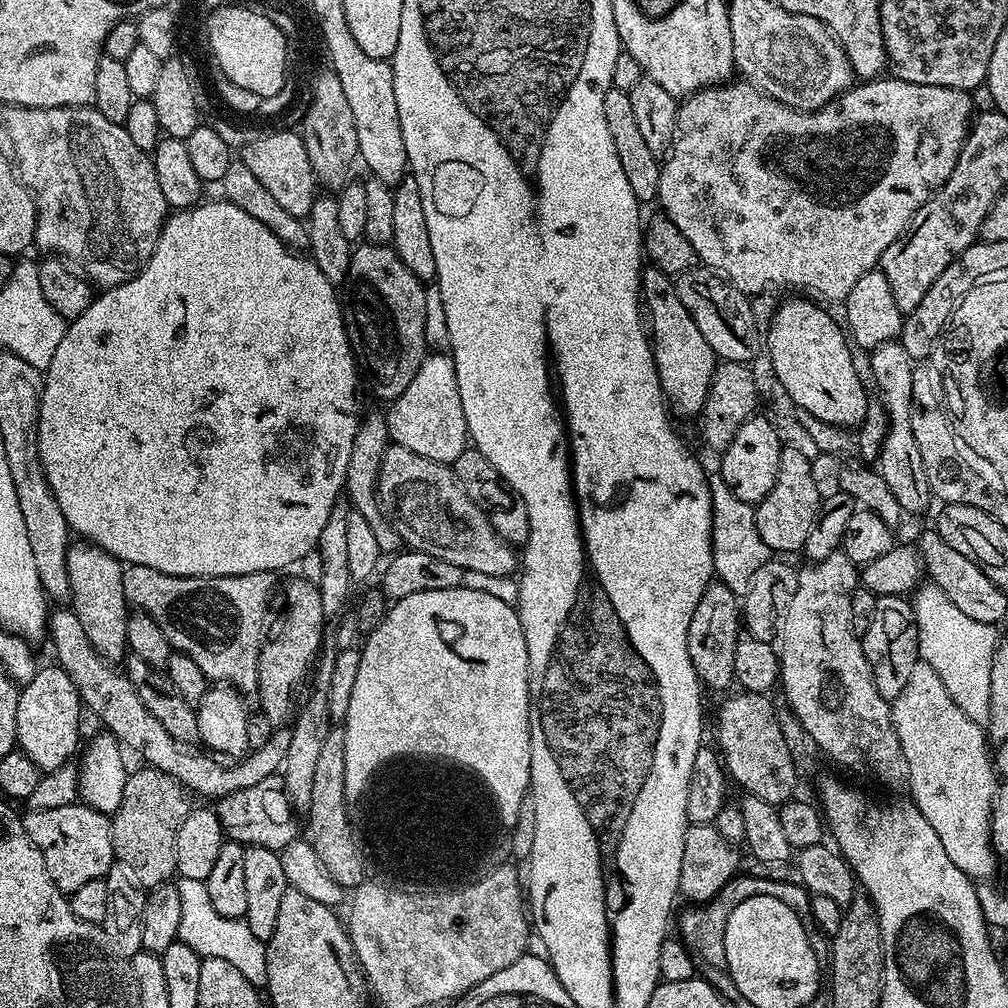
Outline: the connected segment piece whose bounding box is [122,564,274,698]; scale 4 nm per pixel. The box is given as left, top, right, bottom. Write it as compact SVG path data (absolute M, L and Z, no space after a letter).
M128 564L122 574L122 590L126 594L129 605L133 609L147 613L158 624L158 630L162 630L162 634L166 634L166 638L172 644L173 649L184 656L194 658L194 662L198 662L202 674L206 674L206 678L210 682L219 682L221 685L231 686L236 692L243 694L245 697L252 698L256 696L256 665L260 662L260 649L262 647L260 623L263 622L264 611L268 608L268 595L272 592L272 579L274 579L274 576L270 572L251 572L250 574L242 574L241 576L226 576L223 574L215 576L171 576L165 572L154 570L150 566Z

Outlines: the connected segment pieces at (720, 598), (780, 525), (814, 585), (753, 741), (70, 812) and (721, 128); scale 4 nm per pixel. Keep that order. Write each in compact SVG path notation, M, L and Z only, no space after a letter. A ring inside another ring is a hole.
M713 582L698 598L698 606L694 606L694 615L690 617L690 626L686 634L686 646L690 650L690 662L696 671L696 677L705 689L713 688L720 692L723 688L733 687L734 674L734 646L736 639L742 635L742 604L738 596L721 582Z
M781 447L774 490L770 490L770 494L766 494L766 498L762 498L759 504L755 505L758 534L772 554L799 553L810 535L810 530L816 525L822 491L820 492L819 486L816 485L816 476L812 473L812 468L813 461L807 460L801 451Z
M843 550L831 552L826 558L817 560L807 565L809 568L800 568L798 572L798 586L794 598L790 602L790 606L786 610L783 621L778 629L778 655L780 658L780 678L779 687L784 687L783 699L787 701L789 707L792 708L794 714L798 716L799 722L802 722L807 733L814 738L817 746L820 747L821 753L825 757L827 755L836 764L841 764L844 768L865 768L868 772L873 772L876 776L900 776L905 775L904 755L902 754L902 746L898 742L898 734L892 725L892 705L889 701L882 698L882 694L878 694L878 690L874 686L874 674L870 670L870 662L866 662L866 654L861 637L854 634L852 629L852 619L850 618L850 598L856 593L858 587L858 568L852 563L850 558L846 558Z
M737 693L721 706L716 718L715 743L723 765L747 795L768 806L782 805L792 799L798 773L776 720L775 703L765 693Z
M77 802L66 806L57 806L55 810L28 810L22 816L24 833L35 842L42 858L46 862L46 870L50 878L58 886L58 890L71 894L78 886L86 886L86 882L105 879L108 871L114 866L112 855L112 826L107 815L103 816L96 808Z
M873 78L857 83L812 112L802 112L799 108L786 106L747 82L714 84L679 101L672 147L666 153L668 161L665 159L660 165L658 204L664 207L661 208L663 215L674 222L678 230L682 230L686 242L694 246L696 259L703 267L720 273L745 294L762 291L764 283L769 280L772 284L805 288L808 291L805 293L829 302L846 299L850 290L854 290L854 282L858 282L862 274L873 271L879 265L882 254L886 254L886 246L890 246L890 242L894 242L907 230L914 214L918 214L920 207L931 198L933 192L938 191L950 178L974 119L974 101L967 92L946 86L922 86L895 78L884 79Z

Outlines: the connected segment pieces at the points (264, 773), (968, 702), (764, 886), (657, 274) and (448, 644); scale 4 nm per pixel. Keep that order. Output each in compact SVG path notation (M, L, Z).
M70 610L53 611L48 617L47 631L50 636L52 632L55 663L68 675L70 682L74 682L81 705L87 711L89 708L129 753L137 752L147 767L170 774L189 793L197 792L200 796L213 798L229 796L238 790L246 790L246 786L255 786L262 782L262 778L275 776L283 769L286 750L290 750L291 727L277 727L266 746L251 749L247 756L237 759L234 766L217 766L211 754L195 756L192 750L182 750L181 745L170 738L170 734L166 734L162 722L158 722L158 718L154 718L154 714L150 714L150 710L142 706L138 694L134 694L134 686L128 681L127 675L123 671L115 672L112 669L115 667L103 660L94 650L94 646L90 646L90 638L86 638L86 633L82 631L82 622L78 622L74 613Z
M921 583L915 589L915 596L916 600L911 601L911 606L916 612L920 659L938 670L942 686L946 686L950 698L954 698L958 710L962 710L966 718L975 724L987 725L990 718L990 666L998 643L997 629L962 614L962 610L958 610L958 606L946 598L937 584Z
M738 874L711 901L688 907L690 909L684 911L680 918L679 939L687 945L693 955L696 955L702 962L704 960L703 963L707 967L725 969L726 922L729 921L734 906L738 906L738 903L744 902L750 897L778 898L780 902L793 909L802 922L802 928L806 931L806 938L809 939L809 945L812 951L814 951L815 957L818 958L821 964L829 961L830 940L823 931L816 927L816 923L813 920L811 895L808 890L796 882L790 884L782 880L764 878L762 876L743 876L743 874Z
M651 266L645 267L640 274L640 294L643 311L652 318L652 357L656 363L660 389L664 392L667 407L675 415L677 412L680 416L699 417L708 397L712 375L716 373L718 358L714 350L710 350L710 342L706 342L706 338L702 338L698 331L698 326L694 326L690 310L682 306L676 281L669 273Z
M461 586L450 590L422 590L422 594L410 594L410 598L402 598L395 601L387 609L384 620L372 632L367 633L365 644L360 648L360 661L358 662L358 674L354 681L354 690L350 690L350 710L346 710L346 718L342 721L344 730L344 745L346 746L346 810L348 820L358 837L359 843L372 854L380 863L384 872L397 876L400 880L409 880L412 884L421 884L424 890L455 890L464 888L468 884L477 884L482 876L489 876L496 867L509 863L510 849L512 847L512 835L514 826L518 822L518 810L522 810L524 797L529 795L532 775L530 774L530 754L532 743L530 742L530 722L528 721L528 651L526 650L526 638L522 630L519 611L512 608L500 596L492 592L483 592L480 588L467 588Z

